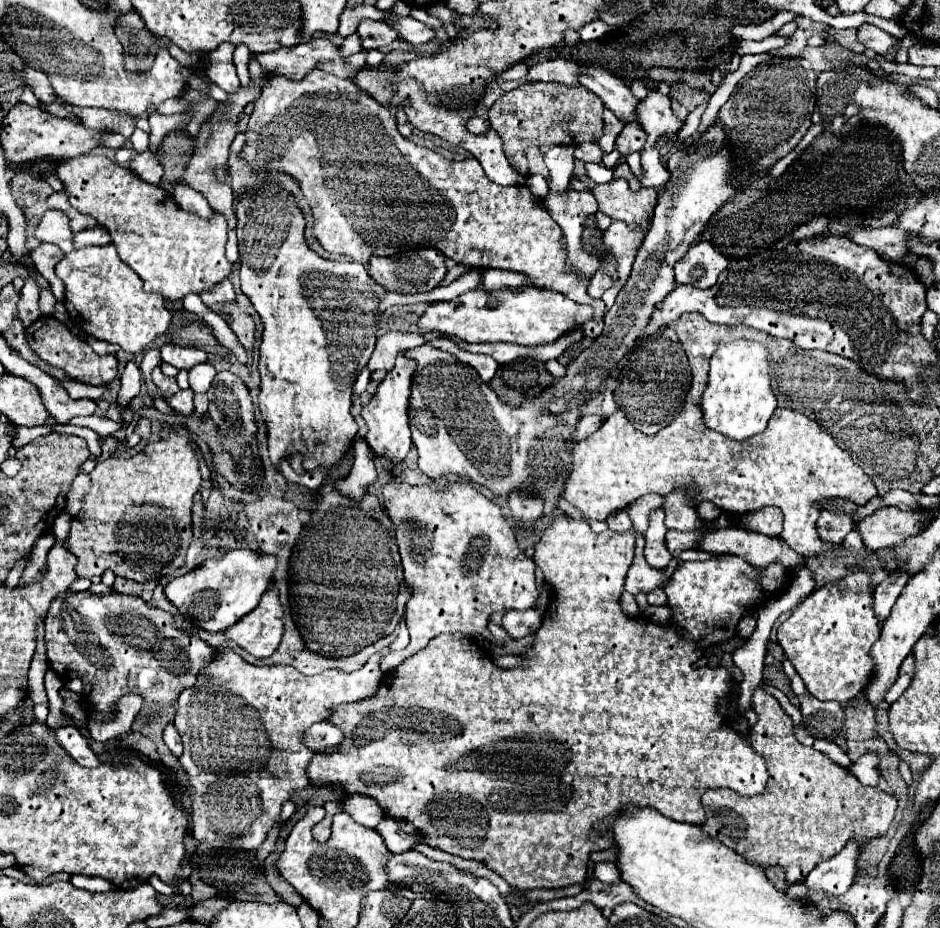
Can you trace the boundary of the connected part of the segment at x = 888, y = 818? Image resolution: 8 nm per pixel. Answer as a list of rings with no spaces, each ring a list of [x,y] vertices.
[[[757,689],[753,695],[753,711],[757,713],[759,721],[749,729],[749,741],[751,745],[755,745],[755,751],[761,751],[767,761],[767,787],[757,797],[743,797],[731,789],[705,791],[701,801],[707,813],[707,821],[701,825],[701,829],[707,835],[711,833],[751,863],[759,863],[763,867],[781,865],[785,869],[787,883],[791,885],[799,879],[805,879],[805,875],[817,863],[831,859],[837,851],[845,847],[851,837],[865,841],[869,837],[879,837],[887,831],[897,809],[897,799],[891,793],[885,793],[879,787],[861,785],[855,775],[849,773],[849,769],[839,767],[827,755],[815,751],[813,747],[801,745],[793,735],[791,717],[783,711],[783,707],[773,695],[767,695],[765,691]]]

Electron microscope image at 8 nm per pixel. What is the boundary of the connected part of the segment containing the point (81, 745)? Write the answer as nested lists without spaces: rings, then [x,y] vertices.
[[[61,727],[61,729],[51,729],[53,737],[59,741],[59,745],[83,767],[97,767],[99,759],[97,755],[89,749],[87,739],[75,729],[75,727]]]

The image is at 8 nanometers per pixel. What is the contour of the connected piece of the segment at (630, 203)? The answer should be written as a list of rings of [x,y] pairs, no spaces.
[[[613,179],[605,185],[595,185],[589,189],[583,181],[573,183],[575,191],[591,191],[599,203],[599,211],[611,217],[611,221],[623,221],[631,229],[649,231],[653,209],[657,203],[655,187],[641,187],[639,191],[631,191],[625,179]]]

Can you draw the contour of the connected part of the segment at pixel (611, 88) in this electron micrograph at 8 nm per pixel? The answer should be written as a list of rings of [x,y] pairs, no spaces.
[[[589,65],[589,67],[581,67],[581,77],[579,83],[583,87],[587,87],[589,91],[593,91],[595,95],[599,95],[603,99],[603,103],[619,117],[625,119],[627,123],[637,121],[635,119],[635,107],[637,107],[637,99],[631,95],[629,87],[617,79],[615,75],[603,71],[601,67]]]

